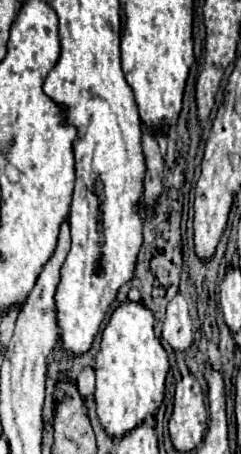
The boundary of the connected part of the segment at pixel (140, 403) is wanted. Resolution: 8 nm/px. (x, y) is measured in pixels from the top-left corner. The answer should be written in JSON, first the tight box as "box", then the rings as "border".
{"box":[96,301,168,437],"border":[[[122,301],[110,315],[104,331],[102,331],[102,341],[100,349],[96,353],[96,409],[98,409],[98,419],[106,433],[110,437],[122,437],[124,433],[132,431],[138,427],[148,415],[154,415],[156,409],[160,407],[164,399],[164,379],[168,373],[168,353],[160,345],[160,341],[154,335],[154,313],[140,301]]]}

